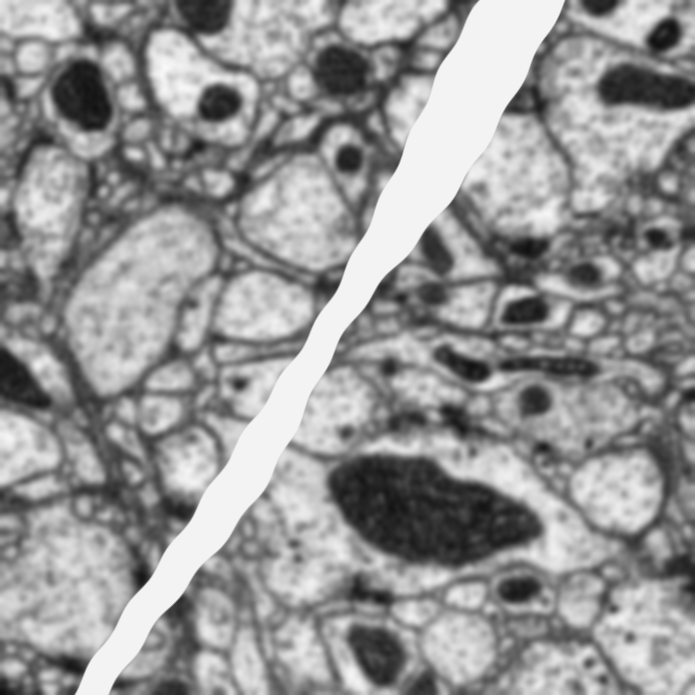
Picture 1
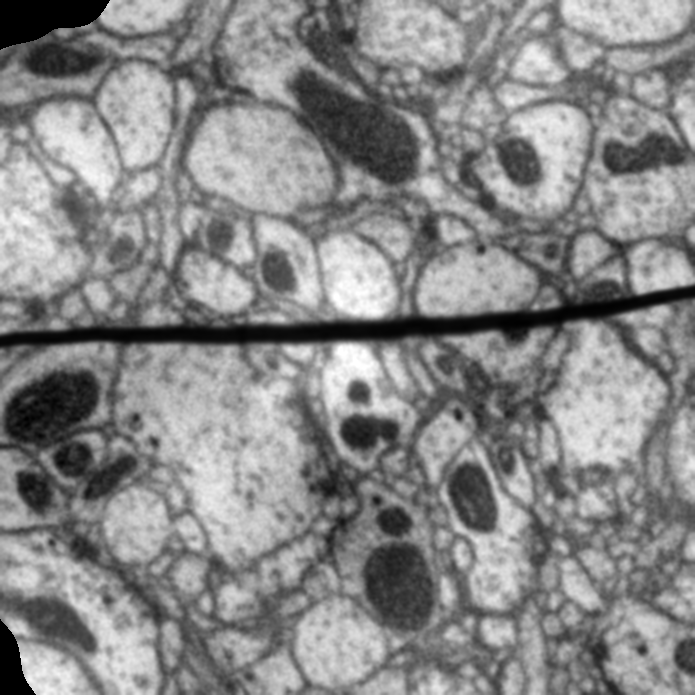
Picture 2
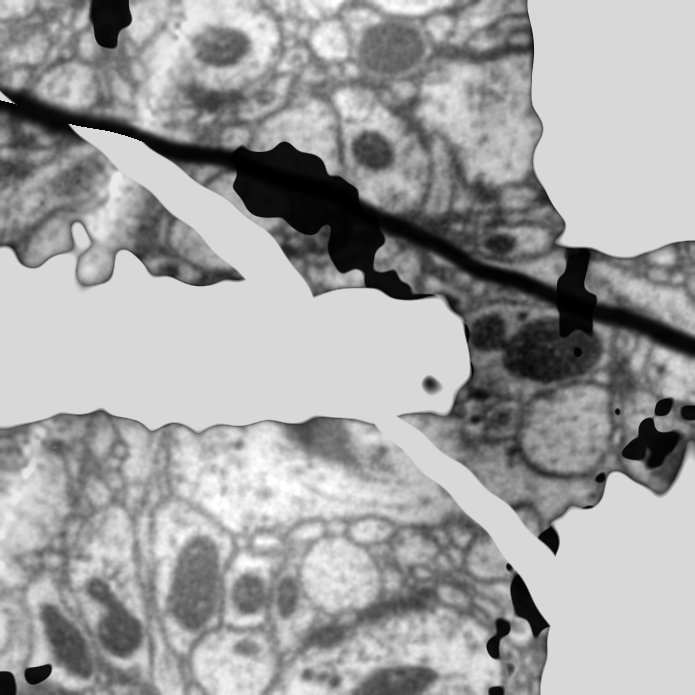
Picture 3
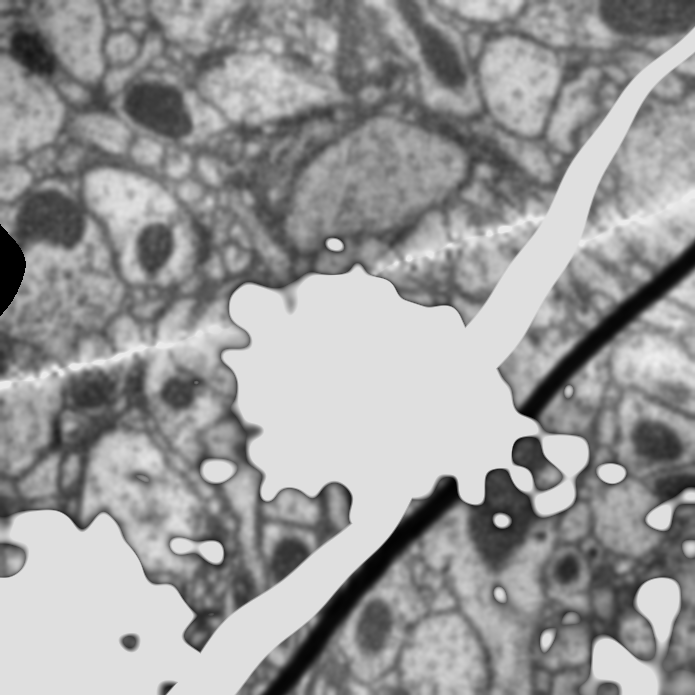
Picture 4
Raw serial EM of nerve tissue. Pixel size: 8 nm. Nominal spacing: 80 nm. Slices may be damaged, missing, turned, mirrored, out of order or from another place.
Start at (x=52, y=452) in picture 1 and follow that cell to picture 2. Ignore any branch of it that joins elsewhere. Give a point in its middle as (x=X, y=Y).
(x=135, y=100)

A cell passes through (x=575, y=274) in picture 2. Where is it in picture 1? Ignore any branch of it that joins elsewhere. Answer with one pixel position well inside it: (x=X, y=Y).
(x=302, y=84)

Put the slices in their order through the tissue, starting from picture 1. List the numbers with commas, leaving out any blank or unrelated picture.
1, 4, 3, 2

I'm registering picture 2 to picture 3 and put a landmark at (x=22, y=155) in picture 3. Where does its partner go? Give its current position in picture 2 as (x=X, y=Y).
(x=323, y=53)

